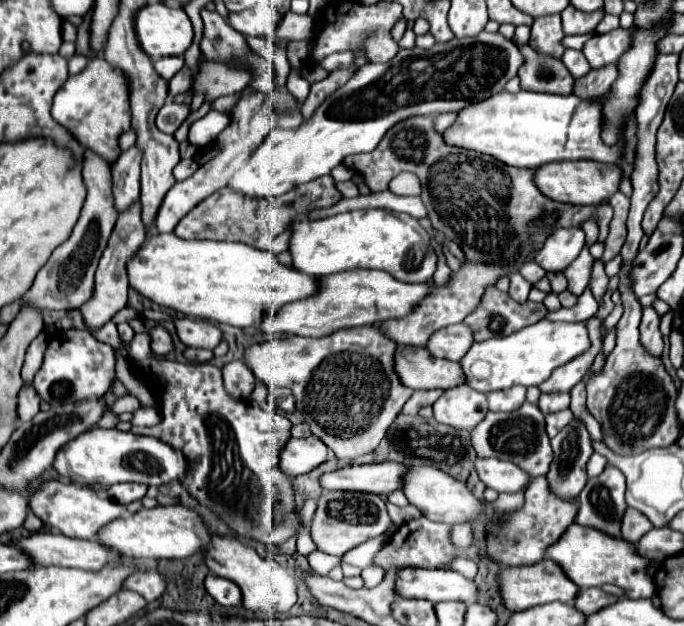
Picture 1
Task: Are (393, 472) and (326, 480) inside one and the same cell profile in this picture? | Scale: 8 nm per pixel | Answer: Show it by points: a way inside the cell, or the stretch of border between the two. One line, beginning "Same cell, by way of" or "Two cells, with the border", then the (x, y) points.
Same cell, by way of (363, 480)

